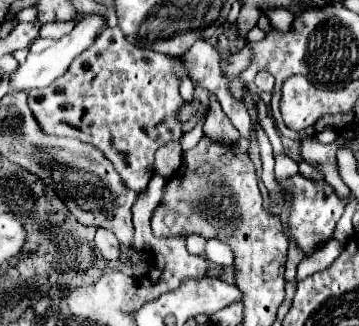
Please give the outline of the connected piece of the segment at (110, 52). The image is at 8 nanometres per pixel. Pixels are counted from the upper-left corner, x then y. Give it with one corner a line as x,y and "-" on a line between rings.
106,27
96,37
96,43
88,47
88,51
82,51
60,79
54,79
40,91
28,91
28,105
32,107
40,127
44,127
44,133
76,137
84,143
96,145
112,161
124,185
140,193
154,175
154,153
168,141
178,141
182,137
182,125
176,121
174,113
184,105
184,101
180,97
180,79
176,77
174,63
184,61
156,51
132,47
118,27

